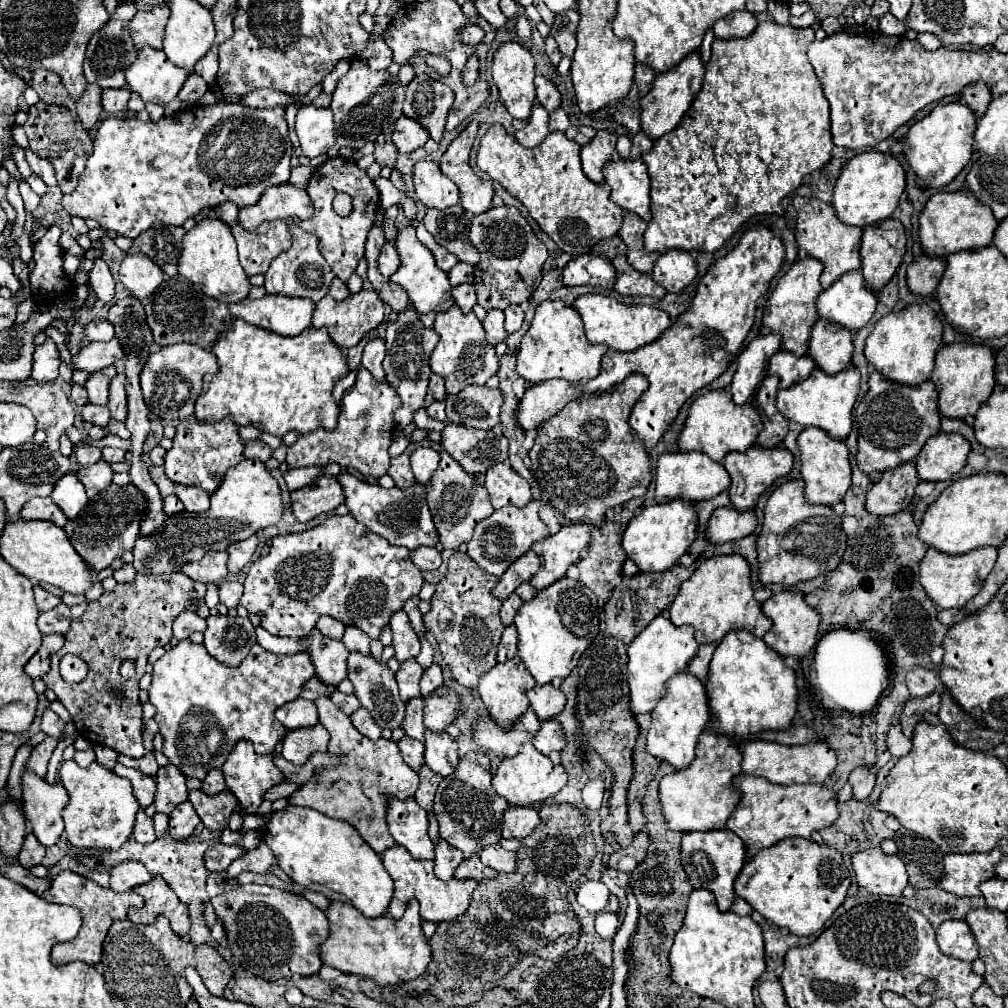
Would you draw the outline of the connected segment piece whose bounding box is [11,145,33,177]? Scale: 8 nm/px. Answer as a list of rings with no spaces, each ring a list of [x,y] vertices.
[[[15,145],[11,148],[13,159],[16,163],[18,170],[20,171],[23,177],[28,177],[32,175],[32,169],[26,161],[24,151],[18,145]]]

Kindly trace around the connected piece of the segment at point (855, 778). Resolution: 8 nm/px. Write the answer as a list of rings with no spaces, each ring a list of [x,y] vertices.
[[[860,766],[860,768],[852,770],[852,774],[850,774],[850,778],[848,778],[848,782],[852,784],[852,796],[854,796],[856,800],[868,798],[868,794],[870,794],[872,788],[874,788],[874,778],[876,778],[876,770],[874,770],[874,768],[864,768],[864,766]]]

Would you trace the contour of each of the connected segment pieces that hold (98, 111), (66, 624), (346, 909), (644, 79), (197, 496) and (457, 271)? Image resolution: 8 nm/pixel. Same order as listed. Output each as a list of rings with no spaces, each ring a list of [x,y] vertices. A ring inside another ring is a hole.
[[[86,86],[86,92],[82,94],[82,98],[78,98],[74,102],[76,114],[82,122],[82,126],[86,130],[92,130],[100,118],[102,118],[102,90],[100,86]]]
[[[58,604],[52,610],[40,612],[40,616],[38,616],[38,630],[42,634],[52,634],[52,632],[66,634],[70,630],[70,622],[72,622],[70,620],[70,608],[66,604]]]
[[[412,898],[406,904],[406,912],[400,920],[380,916],[366,918],[348,902],[330,902],[326,908],[326,918],[330,922],[330,934],[326,942],[320,944],[320,960],[344,974],[356,974],[376,980],[376,984],[398,984],[418,978],[430,962],[430,946],[420,928],[418,900]]]
[[[636,62],[636,76],[634,76],[634,82],[638,84],[640,96],[644,96],[644,94],[650,90],[654,76],[656,76],[656,72],[650,70],[650,66],[646,66],[646,64],[642,64],[642,62]]]
[[[174,484],[174,494],[182,500],[182,504],[188,512],[204,512],[210,506],[210,498],[208,498],[206,490],[198,488],[198,486]]]
[[[458,262],[450,272],[448,272],[450,284],[458,286],[464,282],[472,282],[474,280],[474,266],[468,266],[466,262]]]

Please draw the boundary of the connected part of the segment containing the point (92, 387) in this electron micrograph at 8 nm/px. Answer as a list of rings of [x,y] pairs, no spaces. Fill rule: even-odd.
[[[108,366],[104,370],[92,372],[90,378],[86,380],[86,390],[88,390],[88,402],[92,404],[100,404],[106,406],[106,398],[108,398],[108,384],[110,378],[116,374],[114,366]]]

